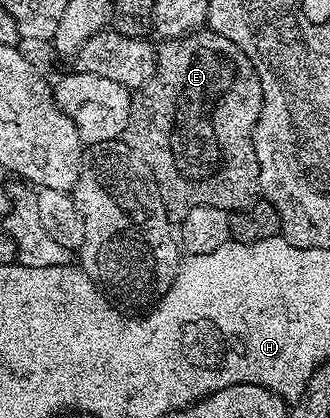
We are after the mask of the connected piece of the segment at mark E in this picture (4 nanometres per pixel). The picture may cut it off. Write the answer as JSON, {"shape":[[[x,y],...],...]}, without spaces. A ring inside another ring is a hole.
{"shape":[[[199,29],[191,31],[189,35],[182,35],[178,39],[164,39],[157,44],[158,64],[154,70],[154,76],[142,87],[137,88],[130,96],[130,108],[128,109],[128,125],[124,142],[130,146],[138,156],[144,161],[144,165],[150,170],[154,177],[154,182],[158,184],[158,192],[162,198],[162,203],[170,203],[178,215],[186,211],[186,207],[194,206],[215,206],[229,213],[236,211],[246,211],[260,199],[258,190],[258,162],[256,161],[256,149],[254,148],[254,126],[260,117],[262,108],[262,86],[260,77],[248,61],[244,49],[235,43],[227,43],[220,33],[209,29]]]}

